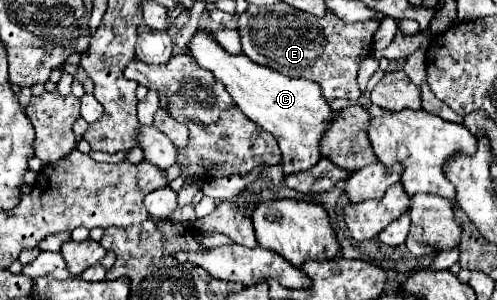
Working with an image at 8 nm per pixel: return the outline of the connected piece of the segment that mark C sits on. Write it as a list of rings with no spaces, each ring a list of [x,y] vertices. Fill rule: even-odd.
[[[196,31],[188,43],[188,49],[196,63],[204,69],[210,69],[226,87],[234,105],[278,141],[282,151],[282,169],[286,175],[306,171],[320,161],[320,139],[328,129],[334,111],[322,97],[322,91],[316,83],[284,77],[274,69],[250,61],[244,53],[232,55],[222,51],[220,43],[212,39],[210,31]]]

